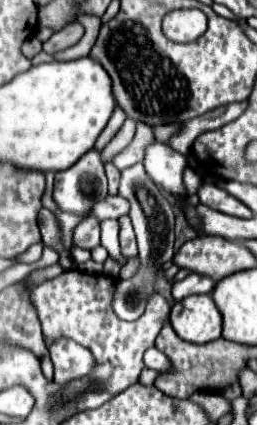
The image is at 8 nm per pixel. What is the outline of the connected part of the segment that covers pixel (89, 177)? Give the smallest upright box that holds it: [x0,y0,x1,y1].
[53,151,107,219]

